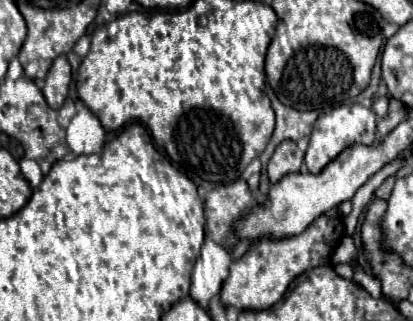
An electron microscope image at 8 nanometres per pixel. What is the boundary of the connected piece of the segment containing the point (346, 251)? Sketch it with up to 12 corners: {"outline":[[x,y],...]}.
{"outline":[[344,237],[332,255],[332,263],[350,263],[356,247],[350,237]]}

